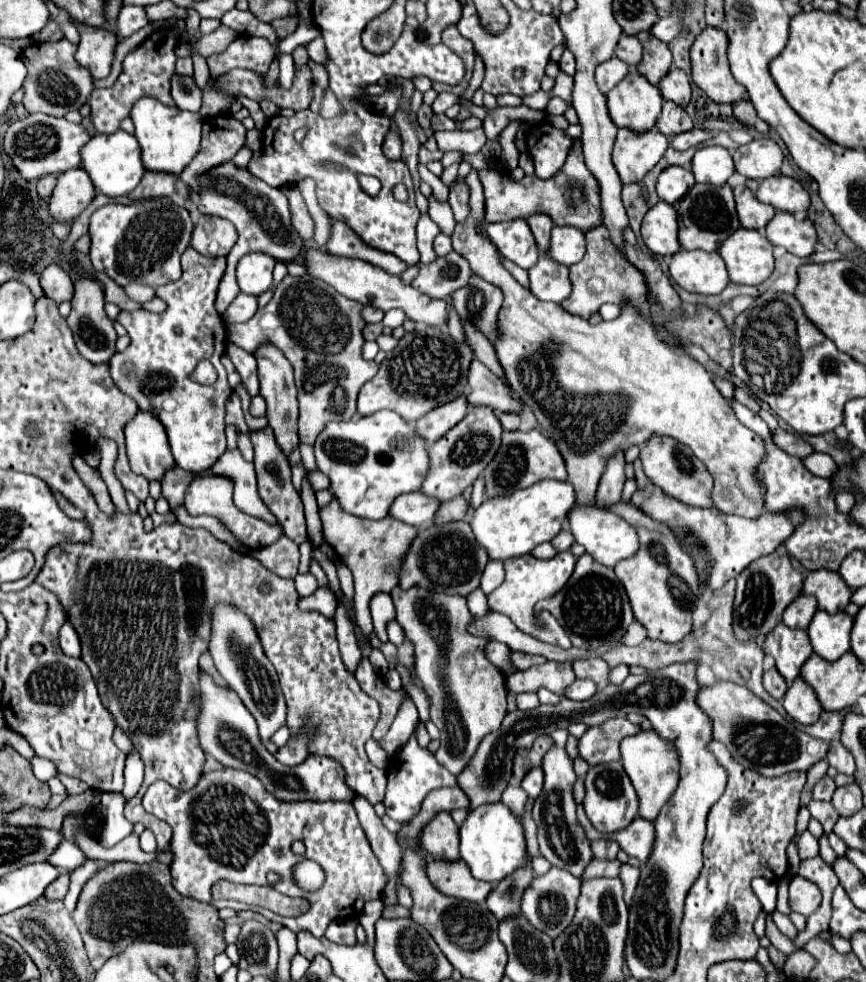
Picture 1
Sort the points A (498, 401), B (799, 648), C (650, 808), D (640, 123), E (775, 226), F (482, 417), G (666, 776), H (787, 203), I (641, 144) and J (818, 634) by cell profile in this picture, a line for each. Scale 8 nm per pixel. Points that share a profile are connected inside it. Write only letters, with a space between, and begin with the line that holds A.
A
B
C G
D
E
F
H
I
J

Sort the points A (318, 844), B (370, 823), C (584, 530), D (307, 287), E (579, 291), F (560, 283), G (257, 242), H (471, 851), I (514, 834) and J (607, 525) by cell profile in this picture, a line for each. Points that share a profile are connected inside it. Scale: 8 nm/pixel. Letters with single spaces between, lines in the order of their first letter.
A
B
C J
D
E
F
G
H I

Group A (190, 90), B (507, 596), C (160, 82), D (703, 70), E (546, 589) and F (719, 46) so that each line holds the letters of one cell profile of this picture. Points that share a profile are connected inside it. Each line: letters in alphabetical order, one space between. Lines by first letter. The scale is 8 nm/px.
A
B E
C
D F

